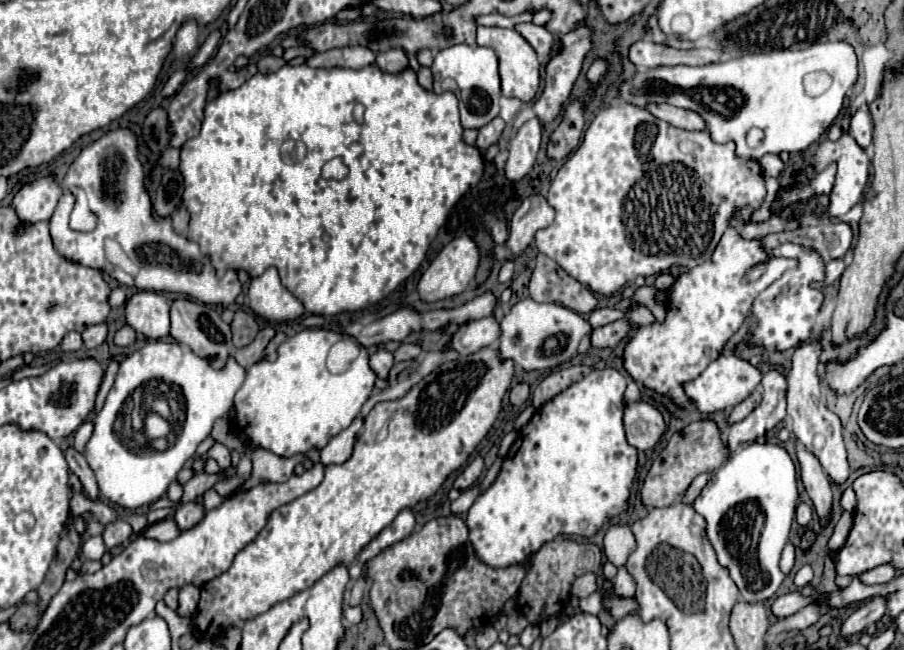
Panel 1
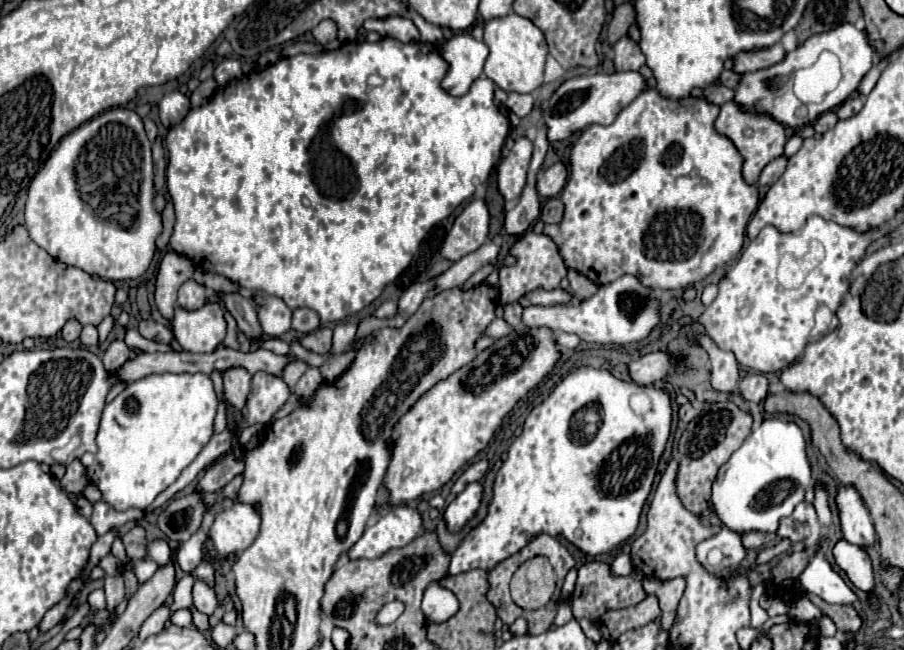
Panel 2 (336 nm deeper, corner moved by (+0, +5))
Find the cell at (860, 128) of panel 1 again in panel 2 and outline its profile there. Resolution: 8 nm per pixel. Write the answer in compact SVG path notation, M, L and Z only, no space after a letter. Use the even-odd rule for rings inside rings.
M851 96L851 98L847 98L847 100L837 108L837 116L839 116L839 118L851 118L851 116L855 116L861 108L863 108L863 100L861 100L859 96Z

